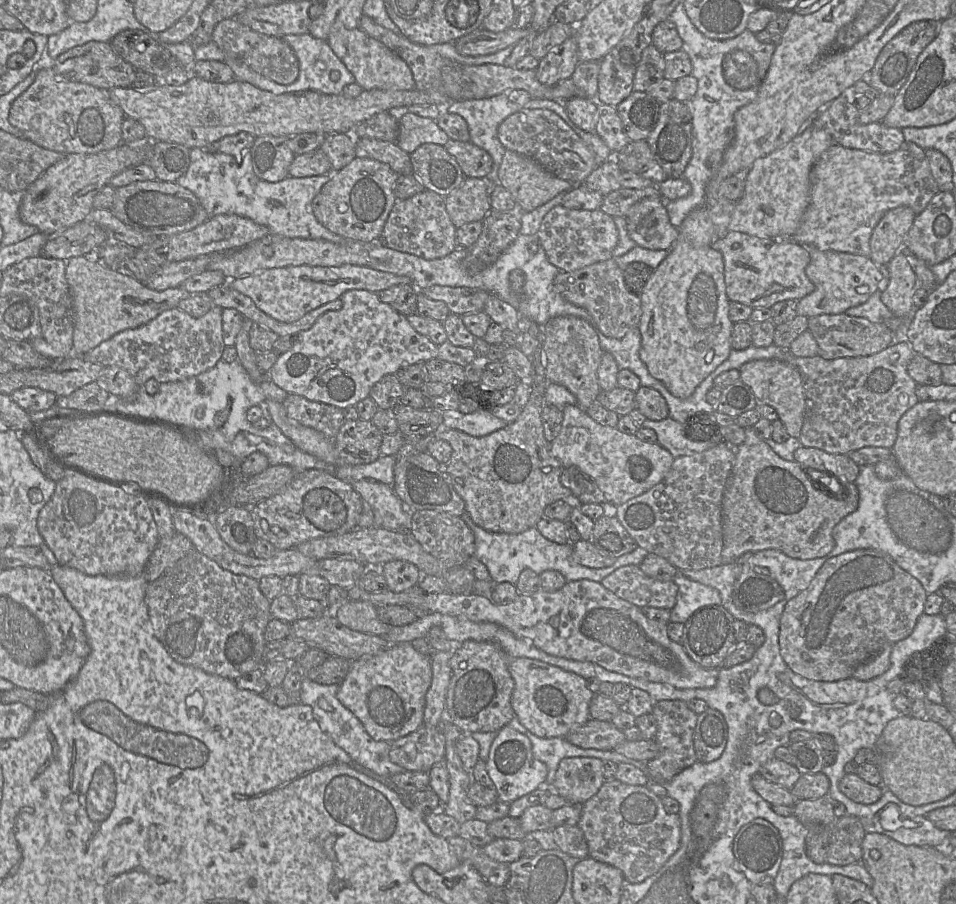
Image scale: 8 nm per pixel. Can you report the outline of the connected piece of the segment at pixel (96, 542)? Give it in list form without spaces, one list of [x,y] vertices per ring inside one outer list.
[[[65,466],[63,477],[56,483],[56,489],[51,499],[41,509],[38,519],[37,527],[39,533],[43,537],[45,544],[53,552],[59,565],[76,569],[88,576],[109,576],[109,577],[135,577],[144,573],[145,567],[148,563],[150,555],[156,548],[160,539],[158,529],[154,521],[152,512],[147,504],[145,495],[132,493],[132,488],[129,485],[116,484],[106,479],[95,478],[77,468]]]

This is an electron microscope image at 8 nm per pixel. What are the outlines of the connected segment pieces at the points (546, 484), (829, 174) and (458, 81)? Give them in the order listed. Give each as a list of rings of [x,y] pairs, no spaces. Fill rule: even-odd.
[[[538,346],[529,359],[531,362],[531,392],[527,404],[515,421],[482,437],[473,437],[455,429],[441,428],[426,437],[406,439],[406,442],[396,455],[397,461],[398,457],[407,457],[427,451],[427,446],[431,439],[447,441],[452,447],[452,454],[446,464],[446,470],[452,479],[454,489],[463,499],[466,513],[470,515],[473,522],[489,532],[522,533],[536,526],[537,522],[544,517],[544,509],[549,504],[558,500],[573,502],[571,490],[564,487],[560,482],[563,466],[551,455],[550,442],[544,437],[541,411],[546,405],[544,396],[550,382],[545,373],[545,355],[542,347]]]
[[[905,141],[898,150],[891,153],[868,152],[833,143],[811,169],[809,204],[791,238],[799,244],[822,251],[870,256],[872,232],[886,212],[899,206],[908,206],[920,214],[939,191],[930,170],[926,150],[915,143]]]
[[[362,15],[359,28],[370,37],[380,41],[400,56],[409,66],[415,80],[415,88],[427,94],[432,104],[441,108],[449,103],[470,99],[485,99],[510,90],[525,90],[532,98],[566,101],[578,95],[578,89],[571,78],[559,81],[554,85],[539,82],[535,70],[520,70],[513,66],[498,64],[468,65],[442,57],[426,45],[411,42],[404,35],[377,24],[373,19]]]

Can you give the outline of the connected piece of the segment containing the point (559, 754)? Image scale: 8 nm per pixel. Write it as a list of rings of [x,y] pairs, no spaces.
[[[515,716],[508,726],[525,735],[531,742],[533,756],[547,767],[548,784],[552,789],[552,783],[560,761],[569,757],[594,757],[602,761],[613,761],[616,764],[629,763],[647,775],[647,762],[627,758],[614,750],[585,749],[575,746],[565,738],[541,738],[526,729]]]

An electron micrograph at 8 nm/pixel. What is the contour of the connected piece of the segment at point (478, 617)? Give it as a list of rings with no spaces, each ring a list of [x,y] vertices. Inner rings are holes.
[[[588,579],[566,582],[561,589],[556,591],[539,589],[532,594],[518,594],[507,604],[496,604],[489,595],[426,593],[414,610],[418,613],[464,616],[476,623],[495,623],[508,629],[518,638],[531,640],[534,646],[550,655],[592,662],[606,670],[631,678],[669,684],[678,689],[712,688],[718,680],[718,668],[700,666],[688,656],[682,644],[668,637],[667,622],[649,619],[641,608],[619,598],[601,583]]]

